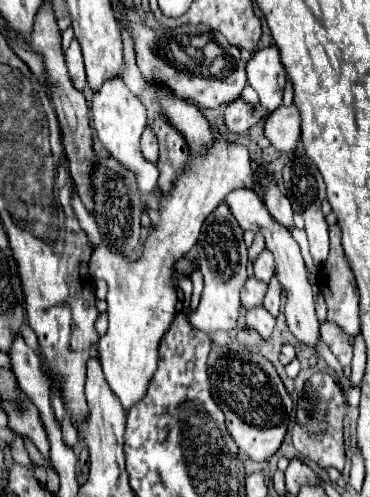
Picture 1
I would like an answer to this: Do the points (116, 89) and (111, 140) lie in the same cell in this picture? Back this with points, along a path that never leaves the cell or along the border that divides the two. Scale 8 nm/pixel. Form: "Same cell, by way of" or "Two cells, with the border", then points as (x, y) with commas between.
Same cell, by way of (124, 121)

